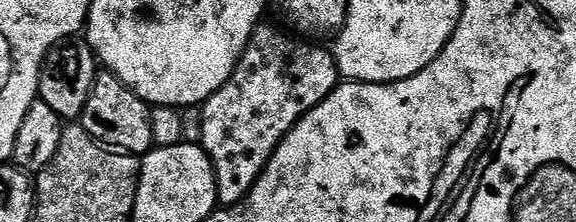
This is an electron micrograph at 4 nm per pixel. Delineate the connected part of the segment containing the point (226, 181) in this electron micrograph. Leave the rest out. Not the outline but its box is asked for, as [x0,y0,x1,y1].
[199,23,339,206]

